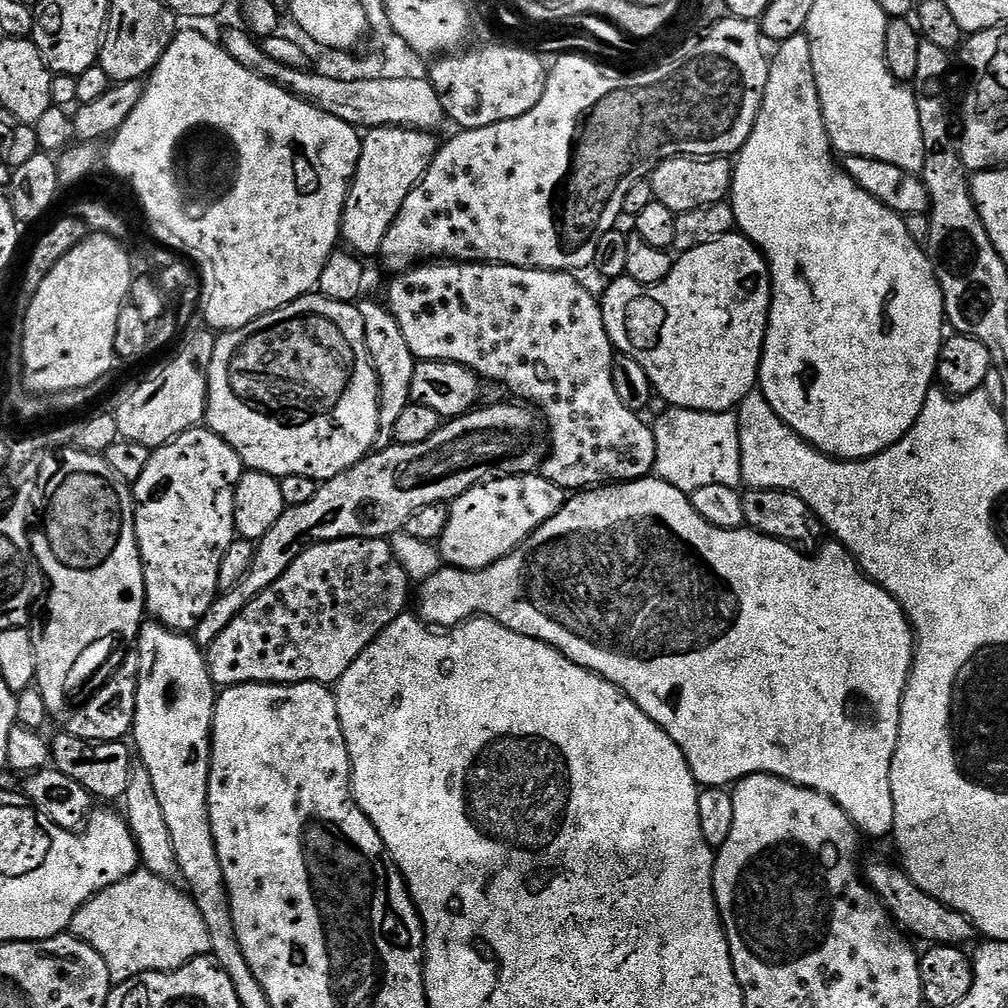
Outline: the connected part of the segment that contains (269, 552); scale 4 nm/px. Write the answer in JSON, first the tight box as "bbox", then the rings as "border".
{"bbox":[194,402,550,650],"border":[[[505,402],[477,407],[466,416],[458,416],[455,420],[441,423],[440,429],[426,442],[418,442],[418,446],[389,443],[389,448],[381,447],[358,461],[350,470],[338,474],[334,478],[323,481],[317,487],[314,498],[302,506],[285,507],[282,518],[270,526],[270,530],[256,544],[254,562],[250,570],[243,576],[239,584],[229,592],[220,592],[216,600],[202,614],[198,622],[194,639],[201,649],[207,650],[212,643],[242,614],[242,610],[262,594],[287,570],[304,550],[312,544],[325,544],[328,540],[350,540],[363,538],[379,540],[391,538],[395,532],[401,531],[404,524],[414,514],[414,510],[422,510],[422,506],[443,504],[457,500],[466,490],[484,484],[487,480],[501,480],[507,476],[527,476],[535,473],[547,460],[550,451],[550,437],[545,417],[533,405],[527,402]]]}

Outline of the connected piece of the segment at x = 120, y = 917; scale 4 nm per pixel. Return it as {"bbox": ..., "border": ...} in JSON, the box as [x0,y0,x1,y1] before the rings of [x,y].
{"bbox":[70,870,211,985],"border":[[[137,870],[132,875],[127,876],[122,882],[114,882],[114,886],[102,890],[94,898],[87,900],[74,914],[70,925],[71,935],[77,936],[79,940],[86,942],[94,950],[98,950],[98,954],[102,954],[102,962],[106,962],[106,966],[110,970],[110,978],[112,979],[113,985],[126,982],[143,972],[172,972],[184,964],[189,964],[195,956],[207,956],[211,953],[210,934],[206,930],[206,922],[202,922],[202,914],[198,910],[198,906],[183,887],[175,888],[174,885],[175,883],[172,880],[164,880],[162,877],[153,874],[153,872]]]}

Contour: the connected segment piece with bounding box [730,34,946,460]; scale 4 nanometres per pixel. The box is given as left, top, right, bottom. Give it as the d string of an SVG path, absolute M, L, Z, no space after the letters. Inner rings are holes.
M801 34L779 41L777 48L780 49L770 56L768 81L760 103L760 113L754 122L754 130L748 141L740 147L734 160L730 193L736 228L741 236L745 236L760 249L760 253L768 261L768 273L772 275L772 308L768 311L768 329L764 339L764 353L760 359L758 388L763 392L766 402L770 402L778 418L782 418L782 422L786 422L786 426L790 426L797 436L808 441L820 452L838 460L865 460L894 446L894 442L898 442L912 429L918 414L922 414L922 406L928 393L933 391L934 381L938 376L940 345L946 339L944 295L932 259L922 247L921 241L919 244L912 237L912 232L908 229L909 221L860 188L858 182L844 171L826 130L814 74L812 47L807 35Z

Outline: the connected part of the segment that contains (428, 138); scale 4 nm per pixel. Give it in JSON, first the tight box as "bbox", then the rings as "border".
{"bbox":[340,128,438,258],"border":[[[369,128],[363,133],[356,176],[348,187],[340,223],[340,239],[355,255],[369,258],[379,253],[386,230],[402,210],[402,202],[406,202],[410,190],[414,190],[436,157],[438,140],[434,137],[421,128]]]}

